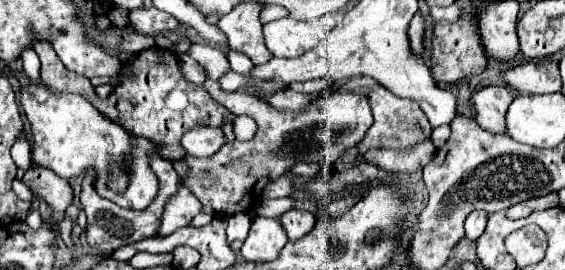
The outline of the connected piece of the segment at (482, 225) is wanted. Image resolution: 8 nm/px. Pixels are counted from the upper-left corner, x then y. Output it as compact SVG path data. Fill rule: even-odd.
M472 211L468 217L466 217L466 237L476 241L484 229L486 229L486 223L488 223L488 215L484 211Z

